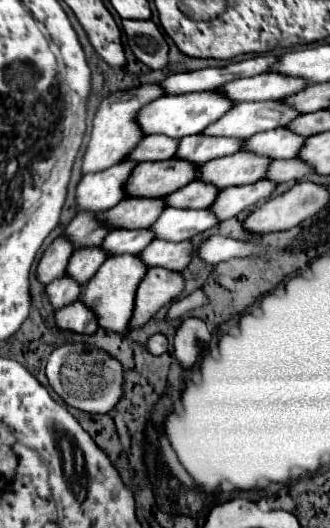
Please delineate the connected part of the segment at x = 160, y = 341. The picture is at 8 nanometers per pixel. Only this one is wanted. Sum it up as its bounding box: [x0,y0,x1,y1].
[146,335,168,355]

